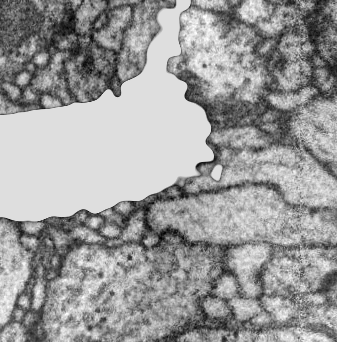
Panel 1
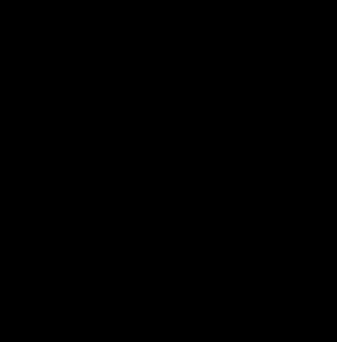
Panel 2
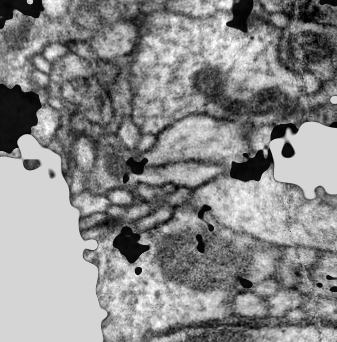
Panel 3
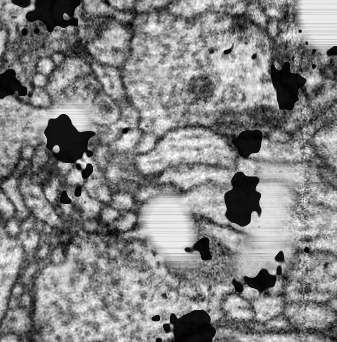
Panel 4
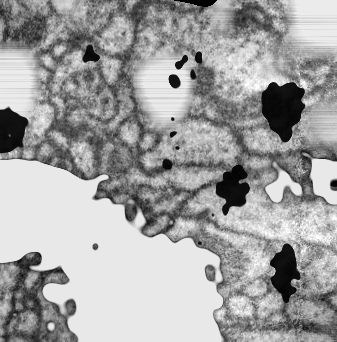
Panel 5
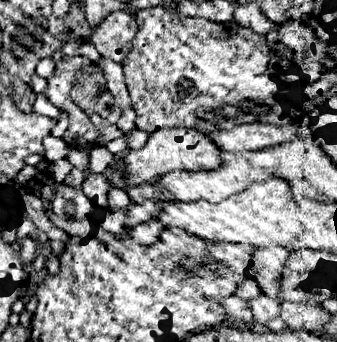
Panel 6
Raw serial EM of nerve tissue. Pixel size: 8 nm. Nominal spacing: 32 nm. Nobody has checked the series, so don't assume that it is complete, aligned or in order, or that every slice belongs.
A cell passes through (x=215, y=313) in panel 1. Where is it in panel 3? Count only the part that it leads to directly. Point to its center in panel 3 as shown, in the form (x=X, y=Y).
(x=250, y=305)

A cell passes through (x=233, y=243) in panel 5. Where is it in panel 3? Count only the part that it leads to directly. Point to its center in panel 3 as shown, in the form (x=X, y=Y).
(x=117, y=282)

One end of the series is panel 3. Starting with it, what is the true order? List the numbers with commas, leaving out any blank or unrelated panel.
3, 5, 4, 6, 1

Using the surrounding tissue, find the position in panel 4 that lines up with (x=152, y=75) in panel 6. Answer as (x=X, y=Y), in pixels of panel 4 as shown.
(x=155, y=78)

